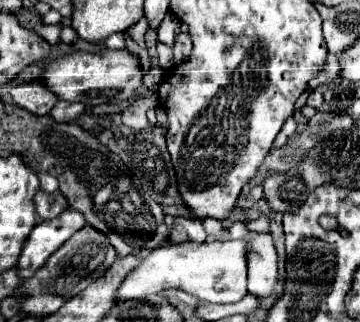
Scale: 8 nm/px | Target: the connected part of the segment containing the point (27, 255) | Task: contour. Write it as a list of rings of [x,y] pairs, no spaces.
[[[68,208],[54,220],[44,220],[34,226],[28,240],[24,242],[18,274],[22,278],[32,278],[32,274],[44,266],[44,262],[74,234],[84,226],[84,218],[80,212]]]

